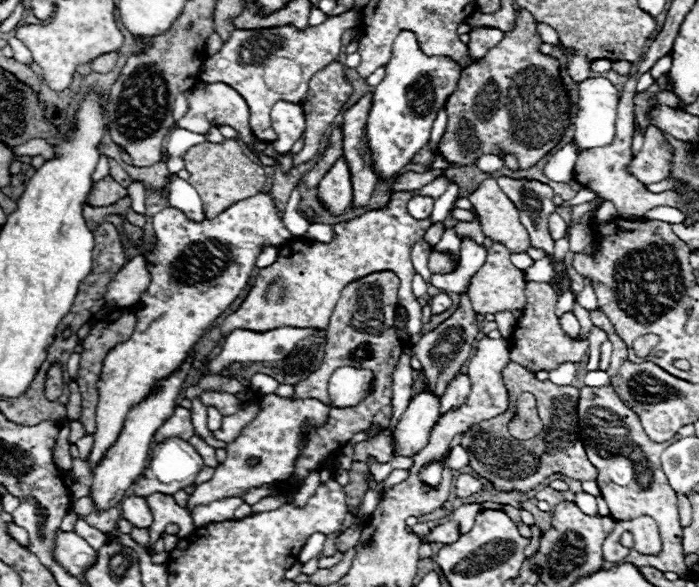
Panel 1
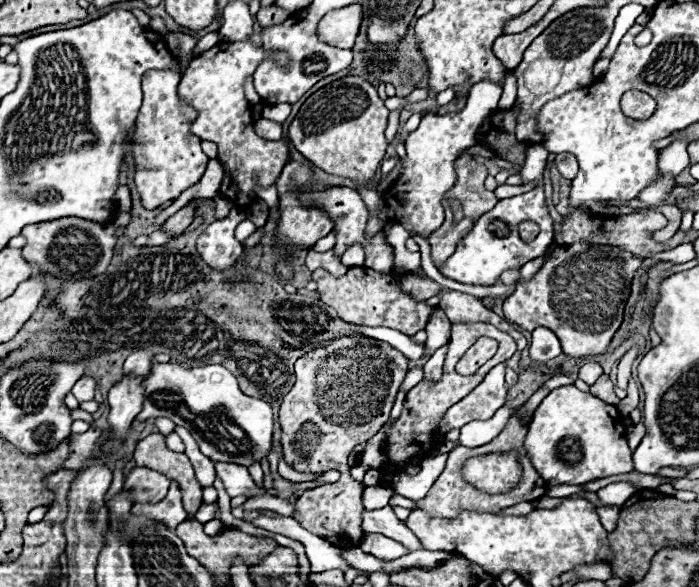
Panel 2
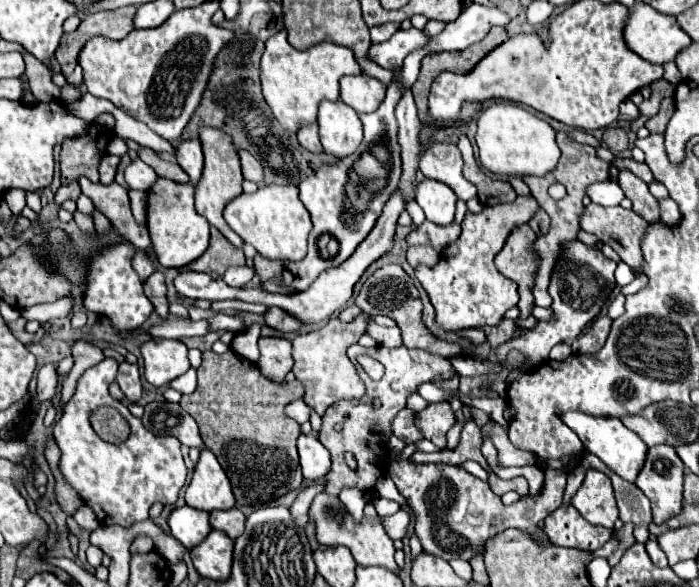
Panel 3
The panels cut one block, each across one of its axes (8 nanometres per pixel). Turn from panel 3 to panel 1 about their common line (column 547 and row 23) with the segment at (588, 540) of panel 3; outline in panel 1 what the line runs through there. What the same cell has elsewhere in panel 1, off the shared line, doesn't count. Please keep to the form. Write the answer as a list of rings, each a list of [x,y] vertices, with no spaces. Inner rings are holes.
[[[518,10],[516,28],[512,32],[506,32],[506,38],[496,48],[492,48],[482,60],[470,64],[462,72],[456,92],[446,102],[448,126],[438,144],[438,150],[446,160],[456,162],[458,166],[470,166],[482,154],[494,154],[494,156],[512,154],[516,156],[520,168],[528,170],[562,140],[570,124],[568,116],[570,102],[560,82],[558,60],[540,54],[538,52],[540,44],[542,40],[540,34],[536,32],[536,20],[526,10]]]

